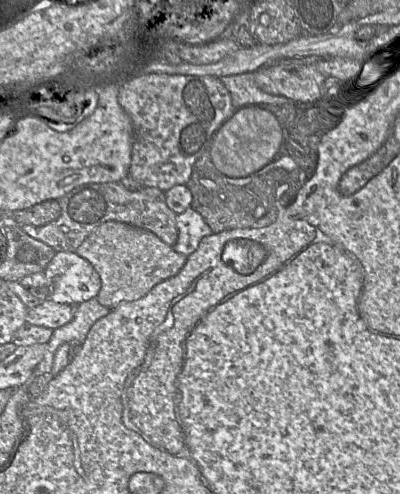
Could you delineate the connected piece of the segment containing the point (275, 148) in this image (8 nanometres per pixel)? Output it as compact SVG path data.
M259 105L246 106L215 133L209 147L212 162L228 177L247 177L273 160L280 149L282 136L280 121L272 112Z

